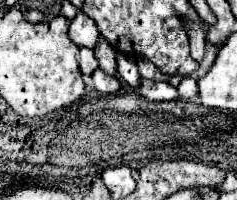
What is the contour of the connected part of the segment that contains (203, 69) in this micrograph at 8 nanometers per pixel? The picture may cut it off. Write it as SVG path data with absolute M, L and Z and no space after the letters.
M206 44L206 54L200 62L199 68L192 74L194 78L198 79L207 74L216 59L218 50L219 47L214 46L214 44Z

